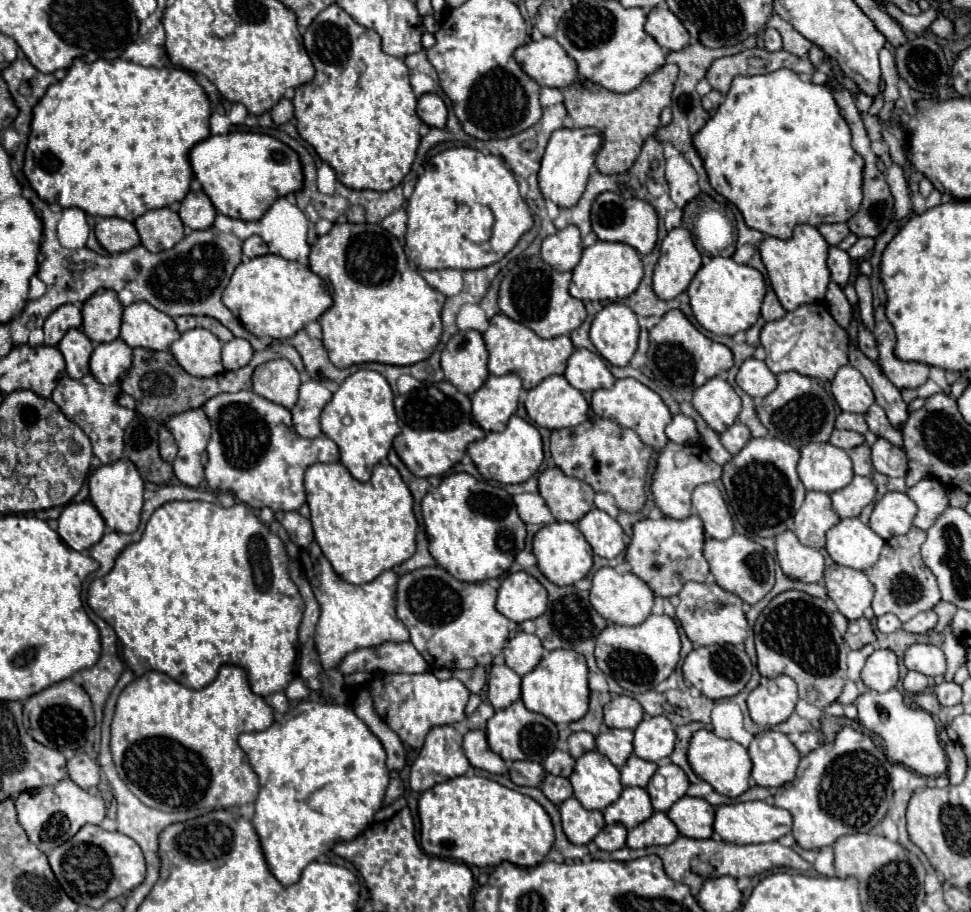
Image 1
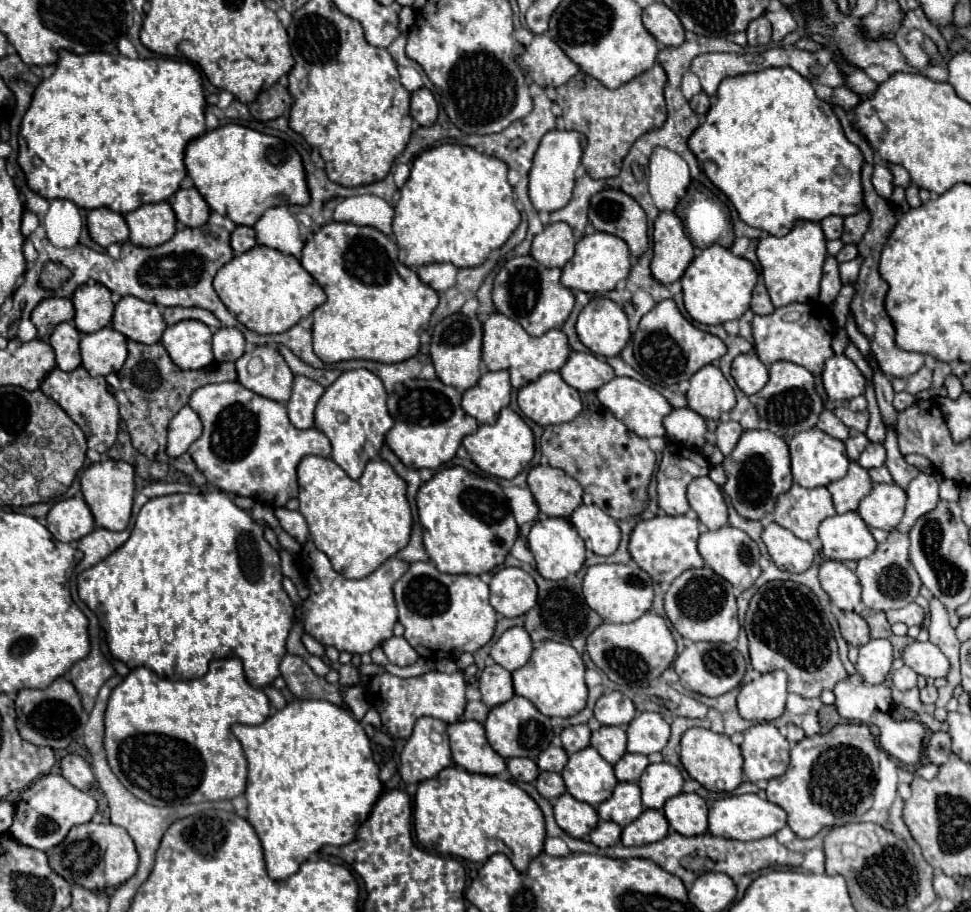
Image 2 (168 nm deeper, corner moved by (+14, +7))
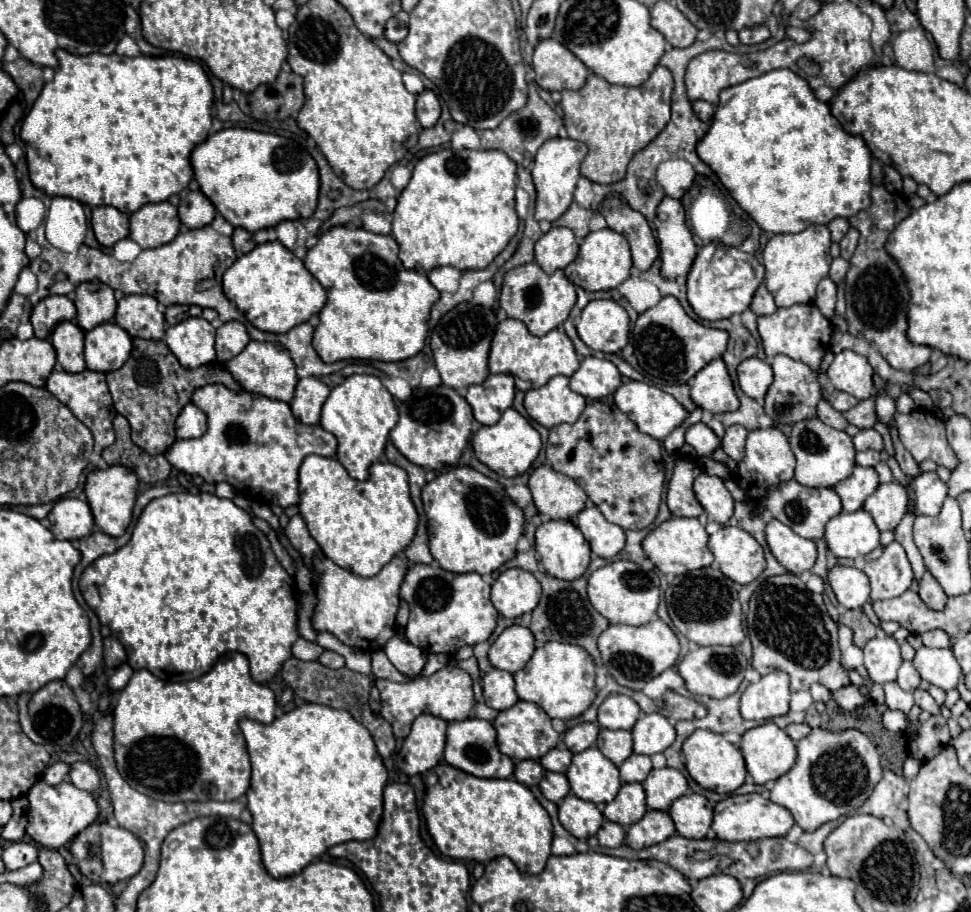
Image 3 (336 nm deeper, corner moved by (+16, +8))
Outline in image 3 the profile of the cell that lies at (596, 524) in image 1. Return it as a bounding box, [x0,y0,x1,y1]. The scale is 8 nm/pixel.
[576,504,626,558]

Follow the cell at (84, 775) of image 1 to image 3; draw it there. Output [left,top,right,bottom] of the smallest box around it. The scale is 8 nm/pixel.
[68,762,100,792]

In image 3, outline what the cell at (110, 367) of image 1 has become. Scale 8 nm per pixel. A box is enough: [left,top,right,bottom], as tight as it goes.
[84,322,132,372]

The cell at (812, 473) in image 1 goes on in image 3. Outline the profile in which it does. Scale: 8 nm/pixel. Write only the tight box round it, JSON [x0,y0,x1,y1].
[790,418,856,488]

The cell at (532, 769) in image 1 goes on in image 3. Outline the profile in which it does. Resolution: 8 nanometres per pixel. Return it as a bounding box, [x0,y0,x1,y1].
[514,760,544,786]

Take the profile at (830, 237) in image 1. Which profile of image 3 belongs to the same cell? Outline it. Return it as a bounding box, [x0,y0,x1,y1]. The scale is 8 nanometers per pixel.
[828,218,850,242]

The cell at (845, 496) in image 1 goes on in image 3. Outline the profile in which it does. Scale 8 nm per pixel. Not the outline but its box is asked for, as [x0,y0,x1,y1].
[834,466,878,512]

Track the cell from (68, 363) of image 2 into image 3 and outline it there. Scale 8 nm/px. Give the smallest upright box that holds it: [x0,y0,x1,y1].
[52,322,86,372]

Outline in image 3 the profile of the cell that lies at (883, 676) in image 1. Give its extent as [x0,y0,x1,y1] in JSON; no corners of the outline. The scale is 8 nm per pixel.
[864,636,900,684]

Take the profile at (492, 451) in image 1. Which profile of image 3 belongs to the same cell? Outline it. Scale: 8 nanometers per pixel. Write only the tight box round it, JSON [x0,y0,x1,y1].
[472,408,542,478]

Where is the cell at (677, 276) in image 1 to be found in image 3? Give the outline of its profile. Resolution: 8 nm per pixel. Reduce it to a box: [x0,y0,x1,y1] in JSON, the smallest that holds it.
[654,196,696,280]

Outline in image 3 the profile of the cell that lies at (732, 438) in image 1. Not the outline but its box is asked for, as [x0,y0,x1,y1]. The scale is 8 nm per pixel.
[722,426,746,460]

